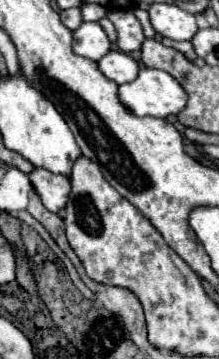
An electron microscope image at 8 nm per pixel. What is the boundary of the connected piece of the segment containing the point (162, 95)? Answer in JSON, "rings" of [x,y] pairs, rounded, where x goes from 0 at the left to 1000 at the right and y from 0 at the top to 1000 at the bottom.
{"rings":[[[653,187],[598,231],[543,237],[543,276],[616,320],[772,326],[817,320],[854,292],[854,259],[763,198]]]}

